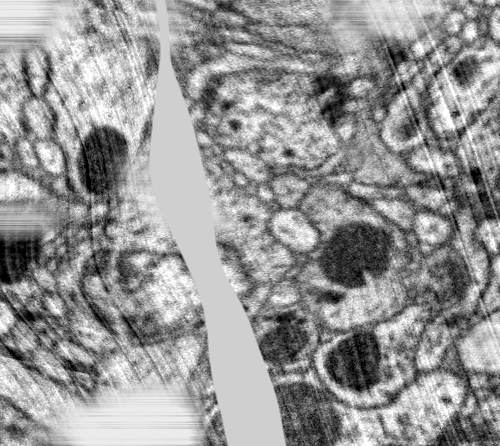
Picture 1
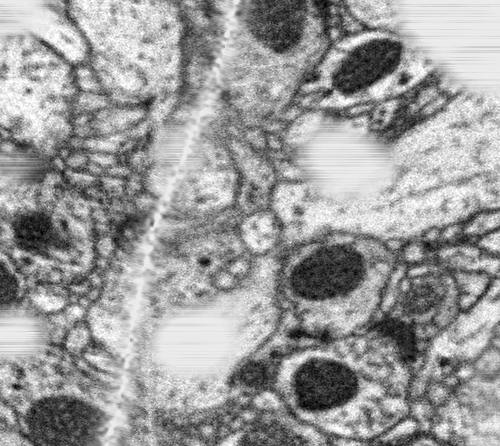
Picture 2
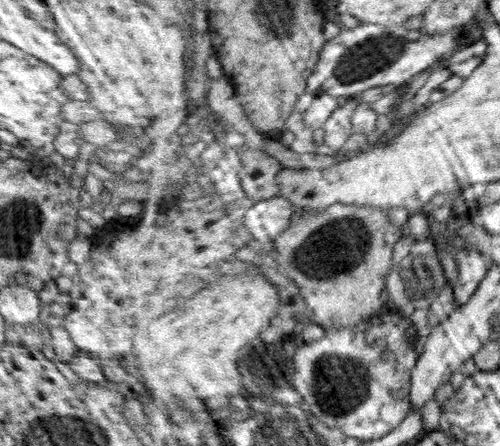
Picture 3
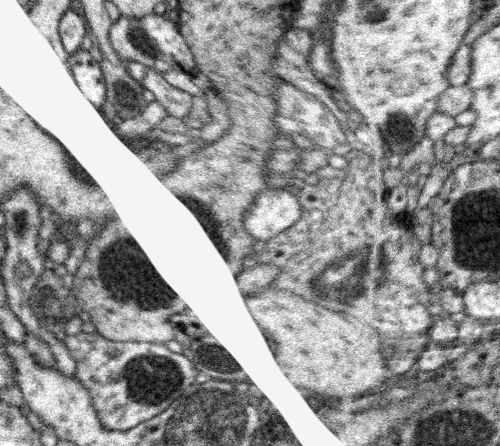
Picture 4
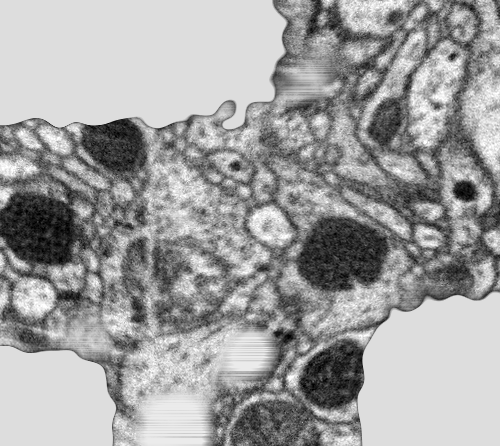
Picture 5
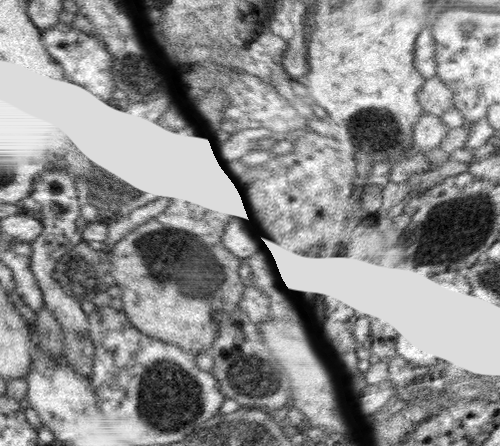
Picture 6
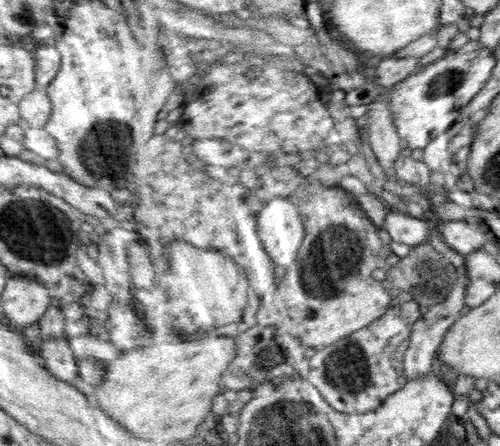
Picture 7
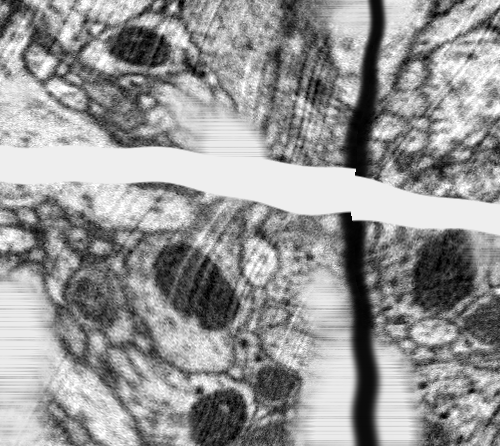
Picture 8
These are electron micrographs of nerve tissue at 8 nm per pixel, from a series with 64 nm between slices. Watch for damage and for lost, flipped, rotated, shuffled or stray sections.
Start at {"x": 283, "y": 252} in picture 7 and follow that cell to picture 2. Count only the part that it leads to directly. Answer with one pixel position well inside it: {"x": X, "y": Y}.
{"x": 260, "y": 231}

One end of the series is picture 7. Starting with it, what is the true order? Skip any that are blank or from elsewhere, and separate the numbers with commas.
7, 1, 5, 6, 4, 8, 3, 2

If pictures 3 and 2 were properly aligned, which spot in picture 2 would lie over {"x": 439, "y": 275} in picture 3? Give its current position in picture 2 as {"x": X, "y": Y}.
{"x": 441, "y": 289}

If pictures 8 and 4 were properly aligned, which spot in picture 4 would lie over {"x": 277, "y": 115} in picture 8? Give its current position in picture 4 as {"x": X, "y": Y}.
{"x": 288, "y": 116}

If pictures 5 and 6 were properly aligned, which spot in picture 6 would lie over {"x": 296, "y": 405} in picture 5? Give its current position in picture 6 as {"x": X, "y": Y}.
{"x": 203, "y": 427}

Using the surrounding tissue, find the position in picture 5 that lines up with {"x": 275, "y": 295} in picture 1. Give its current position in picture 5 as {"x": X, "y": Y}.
{"x": 256, "y": 303}

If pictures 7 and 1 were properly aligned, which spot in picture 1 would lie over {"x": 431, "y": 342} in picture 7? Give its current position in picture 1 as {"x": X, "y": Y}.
{"x": 441, "y": 346}

